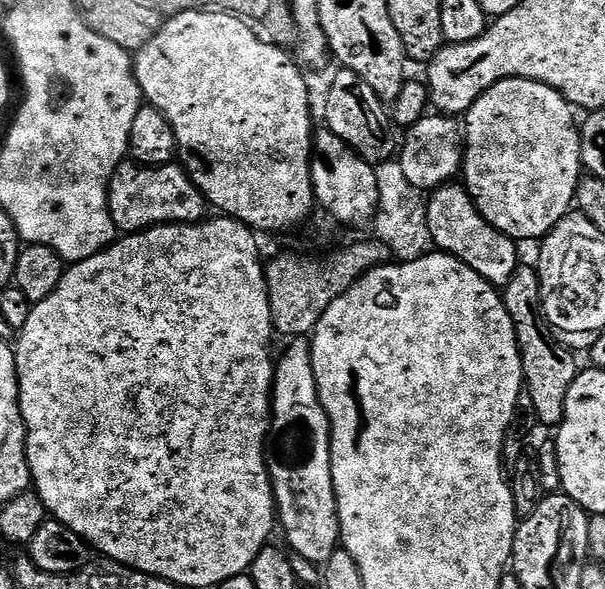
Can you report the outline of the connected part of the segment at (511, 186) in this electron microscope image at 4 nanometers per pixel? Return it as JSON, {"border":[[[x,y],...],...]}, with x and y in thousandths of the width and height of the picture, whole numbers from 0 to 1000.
{"border":[[[835,134],[820,144],[813,144],[807,153],[779,178],[777,187],[767,197],[767,316],[772,328],[780,334],[787,355],[820,387],[826,396],[833,396],[840,404],[851,409],[863,406],[884,406],[894,409],[914,385],[936,365],[944,363],[950,350],[949,329],[955,319],[955,306],[965,295],[962,280],[962,231],[957,211],[949,211],[950,183],[919,151],[912,151],[898,141],[888,141],[878,134]]]}

